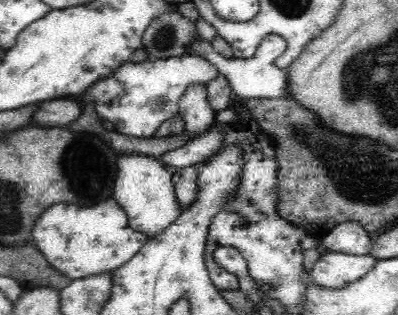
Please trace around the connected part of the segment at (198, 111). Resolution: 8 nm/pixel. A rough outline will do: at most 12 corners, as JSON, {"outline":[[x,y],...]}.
{"outline":[[205,84],[179,100],[185,132],[201,134],[217,118]]}

